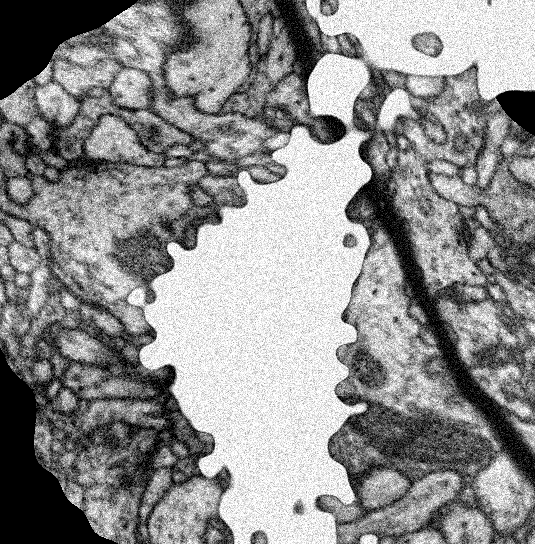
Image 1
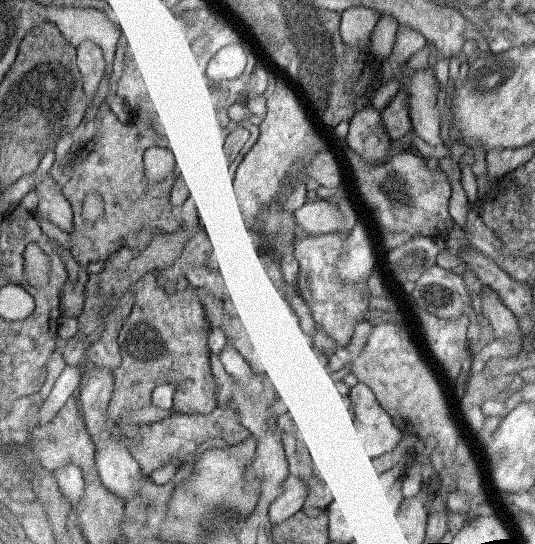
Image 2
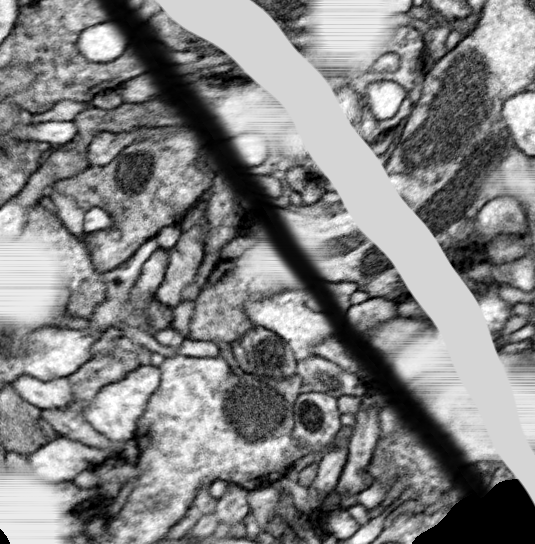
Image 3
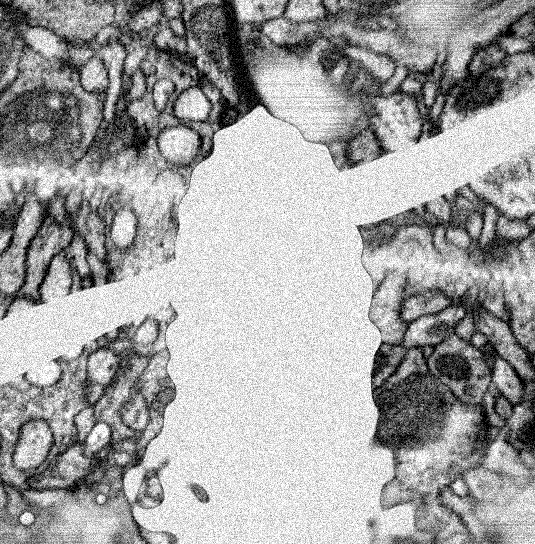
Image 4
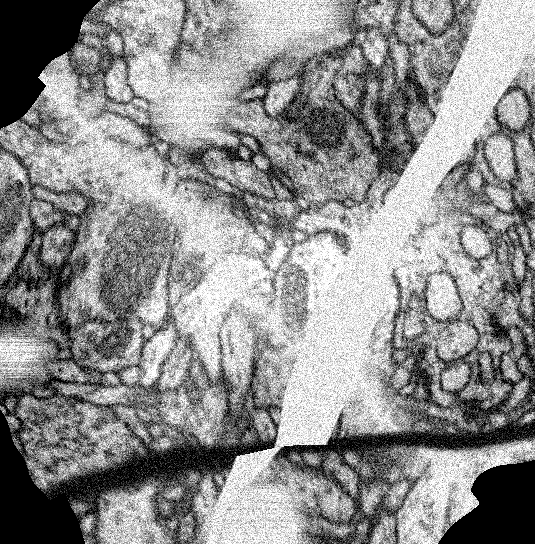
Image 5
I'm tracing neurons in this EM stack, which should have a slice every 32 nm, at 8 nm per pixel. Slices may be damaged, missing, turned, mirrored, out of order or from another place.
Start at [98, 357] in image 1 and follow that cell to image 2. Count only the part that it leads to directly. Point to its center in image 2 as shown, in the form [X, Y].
[504, 320]

